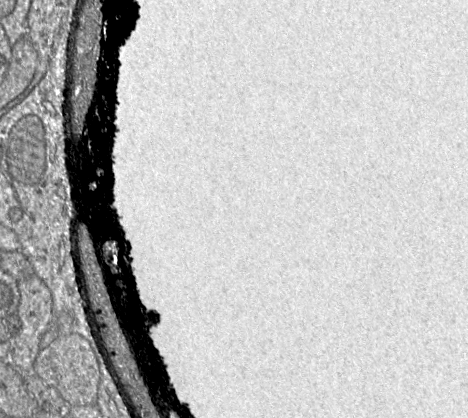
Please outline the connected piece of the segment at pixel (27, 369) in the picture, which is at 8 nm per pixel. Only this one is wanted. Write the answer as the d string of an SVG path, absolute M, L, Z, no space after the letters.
M36 275L17 282L20 301L16 312L21 323L19 333L11 338L11 355L8 362L23 374L32 373L34 361L40 351L40 339L54 321L52 296Z

